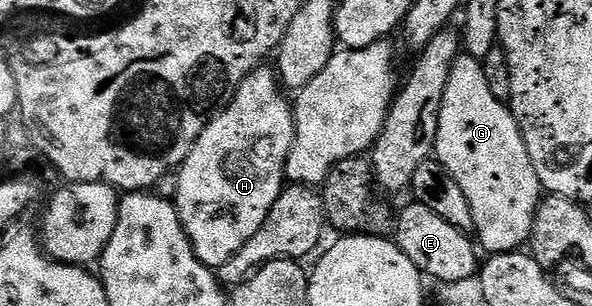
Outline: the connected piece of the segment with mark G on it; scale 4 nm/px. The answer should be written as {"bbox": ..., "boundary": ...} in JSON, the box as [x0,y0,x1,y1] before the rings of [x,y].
{"bbox":[434,54,545,253],"boundary":[[[461,54],[453,62],[445,102],[441,102],[434,155],[461,186],[473,214],[474,235],[484,253],[514,252],[530,241],[545,189],[533,170],[533,158],[525,150],[514,114],[504,101],[493,98],[482,63],[472,56]]]}

